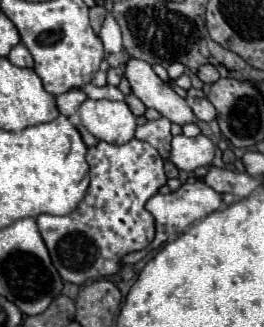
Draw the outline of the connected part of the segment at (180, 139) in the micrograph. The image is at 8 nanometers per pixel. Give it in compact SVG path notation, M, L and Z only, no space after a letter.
M180 134L172 140L170 158L180 170L192 172L198 166L210 166L214 158L214 144L204 134L196 138L186 138L184 134Z

